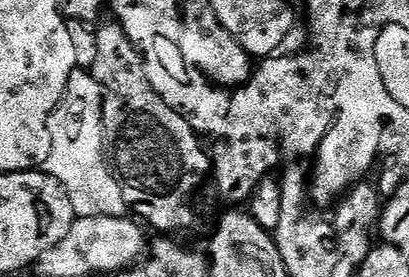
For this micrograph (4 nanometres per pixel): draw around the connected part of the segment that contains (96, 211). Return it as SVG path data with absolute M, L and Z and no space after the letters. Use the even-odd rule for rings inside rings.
M73 68L71 70L69 79L65 82L65 95L62 96L57 111L47 119L51 132L51 152L43 167L44 173L50 174L65 189L77 218L124 218L127 207L123 192L111 169L111 162L105 149L102 88L97 78L88 69Z

